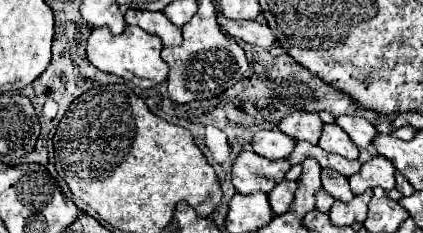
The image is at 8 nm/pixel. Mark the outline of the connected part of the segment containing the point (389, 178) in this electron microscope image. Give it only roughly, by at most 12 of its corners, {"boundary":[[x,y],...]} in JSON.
{"boundary":[[375,156],[349,178],[353,194],[395,188],[395,166]]}

